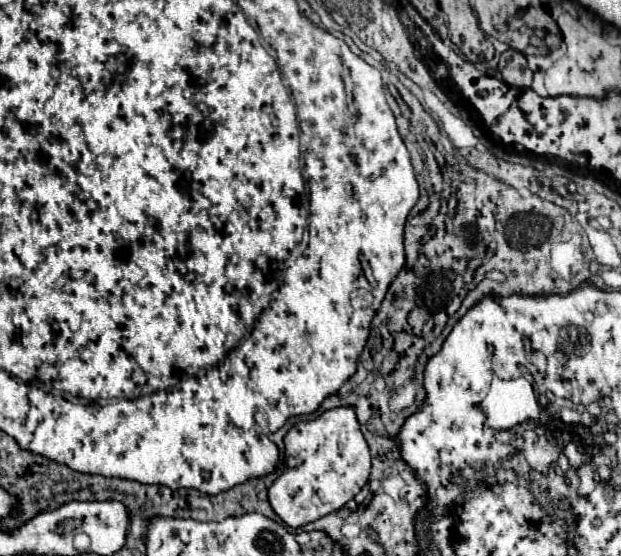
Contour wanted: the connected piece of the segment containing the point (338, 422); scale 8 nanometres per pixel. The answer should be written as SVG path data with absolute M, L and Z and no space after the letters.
M337 407L321 413L315 421L301 421L293 425L285 435L285 459L289 457L291 457L291 467L285 467L285 471L269 487L269 503L273 511L291 529L303 527L333 511L339 511L347 501L351 501L363 489L371 473L369 447L361 435L353 407Z

